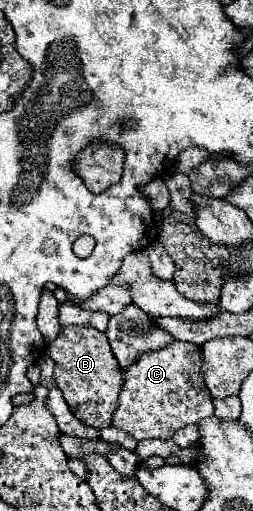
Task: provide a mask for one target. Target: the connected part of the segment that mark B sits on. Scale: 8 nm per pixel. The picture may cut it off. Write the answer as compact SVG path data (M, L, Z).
M67 326L47 346L47 352L55 360L55 382L63 392L71 412L87 426L99 430L111 426L111 418L117 408L117 396L125 382L125 372L111 352L105 332L99 332L91 326Z

